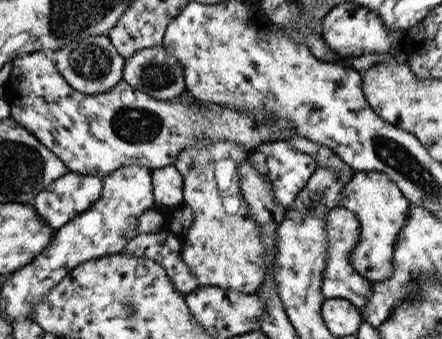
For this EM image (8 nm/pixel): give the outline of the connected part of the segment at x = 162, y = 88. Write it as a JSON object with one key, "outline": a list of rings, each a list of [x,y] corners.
{"outline":[[[163,44],[142,48],[125,59],[123,80],[160,101],[172,100],[186,91],[183,67]]]}

